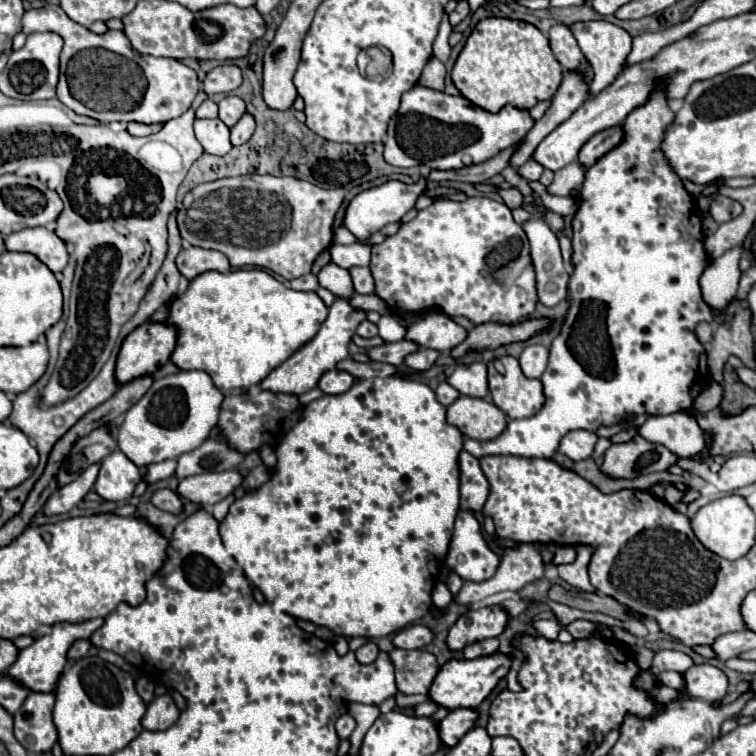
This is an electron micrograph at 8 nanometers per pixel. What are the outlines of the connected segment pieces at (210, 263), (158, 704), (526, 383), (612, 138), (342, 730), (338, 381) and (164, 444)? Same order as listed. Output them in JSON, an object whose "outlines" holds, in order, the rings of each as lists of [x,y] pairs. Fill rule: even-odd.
{"outlines":[[[[183,247],[177,257],[177,267],[183,277],[195,279],[205,271],[229,271],[231,265],[221,251],[207,251],[201,247]]],[[[161,695],[147,705],[147,713],[141,719],[141,725],[147,731],[165,731],[179,719],[179,709],[175,707],[169,695]]],[[[501,357],[505,375],[489,363],[489,389],[493,403],[511,419],[533,417],[545,403],[543,385],[539,379],[527,379],[515,357]]],[[[605,129],[597,135],[593,135],[579,153],[579,163],[585,167],[591,167],[597,159],[601,159],[605,153],[609,153],[613,147],[617,147],[623,141],[623,129]]],[[[345,713],[345,715],[341,715],[341,717],[337,719],[335,727],[337,727],[337,733],[339,733],[341,739],[349,739],[351,731],[355,729],[355,719],[353,719],[349,713]]],[[[331,369],[321,377],[319,389],[323,393],[329,393],[329,395],[339,395],[339,393],[345,393],[353,383],[355,383],[355,377],[351,373],[345,373],[345,371],[339,371],[339,369]]],[[[179,371],[155,379],[149,391],[127,411],[117,433],[117,445],[137,467],[177,459],[181,453],[197,449],[209,437],[217,425],[221,401],[223,393],[205,371]]]]}

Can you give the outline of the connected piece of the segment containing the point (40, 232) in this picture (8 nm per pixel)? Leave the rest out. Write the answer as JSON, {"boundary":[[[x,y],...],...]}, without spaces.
{"boundary":[[[33,227],[33,229],[23,229],[17,233],[11,233],[5,239],[5,247],[7,247],[7,251],[33,253],[53,273],[63,271],[69,261],[69,253],[65,249],[65,243],[47,227]]]}

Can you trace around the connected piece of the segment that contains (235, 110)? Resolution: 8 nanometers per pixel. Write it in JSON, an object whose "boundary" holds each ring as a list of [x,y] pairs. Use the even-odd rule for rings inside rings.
{"boundary":[[[229,95],[229,97],[223,97],[221,103],[219,103],[219,119],[227,125],[227,127],[233,127],[245,113],[245,103],[241,97],[235,97],[235,95]]]}

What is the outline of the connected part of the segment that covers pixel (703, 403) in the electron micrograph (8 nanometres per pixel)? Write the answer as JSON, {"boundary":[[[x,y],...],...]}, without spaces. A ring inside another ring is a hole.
{"boundary":[[[711,383],[709,387],[705,387],[699,395],[697,395],[697,401],[693,401],[693,409],[697,413],[703,413],[703,411],[709,411],[713,407],[719,405],[721,401],[721,387],[717,383]]]}

